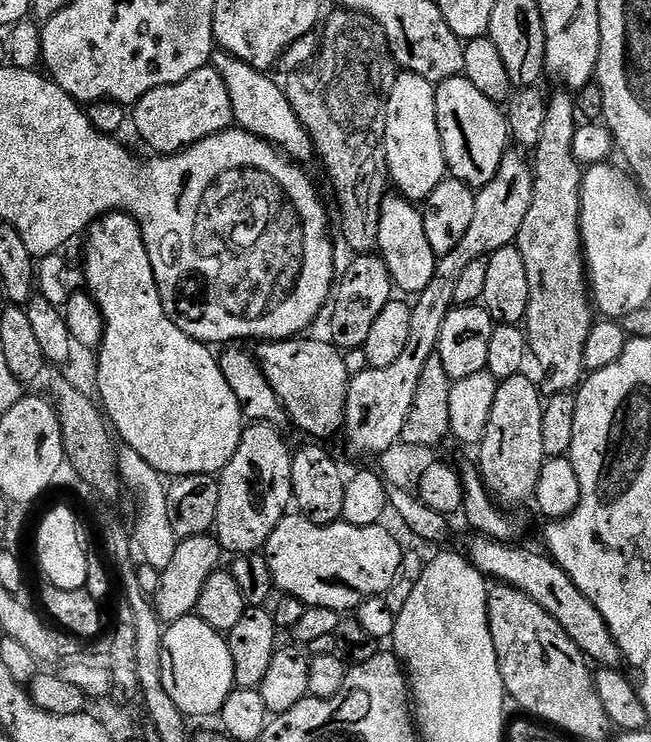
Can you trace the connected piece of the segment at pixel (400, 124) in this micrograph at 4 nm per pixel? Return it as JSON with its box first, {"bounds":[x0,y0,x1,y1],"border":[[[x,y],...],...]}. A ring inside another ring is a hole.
{"bounds":[384,71,448,202],"border":[[[401,71],[390,90],[386,106],[384,153],[388,174],[395,191],[413,202],[427,200],[429,194],[446,179],[448,163],[442,150],[436,113],[436,84],[413,72]]]}

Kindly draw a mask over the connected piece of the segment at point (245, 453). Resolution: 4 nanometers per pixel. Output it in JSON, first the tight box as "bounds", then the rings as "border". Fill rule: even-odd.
{"bounds":[214,423,293,553],"border":[[[249,423],[238,442],[238,450],[234,450],[234,458],[230,458],[230,462],[224,467],[223,472],[219,473],[218,518],[216,519],[214,535],[220,541],[220,547],[225,553],[260,552],[264,545],[268,543],[270,534],[274,534],[278,522],[282,522],[293,507],[293,449],[288,448],[288,444],[284,441],[284,436],[280,431],[281,429],[274,424]]]}

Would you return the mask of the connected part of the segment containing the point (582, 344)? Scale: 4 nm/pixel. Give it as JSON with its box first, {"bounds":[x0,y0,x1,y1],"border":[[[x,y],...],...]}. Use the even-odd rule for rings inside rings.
{"bounds":[514,90,594,394],"border":[[[560,90],[557,93],[557,96],[547,97],[546,122],[542,126],[542,138],[538,138],[538,146],[534,150],[534,198],[514,245],[522,254],[522,262],[526,262],[526,278],[530,281],[530,302],[526,317],[527,347],[531,359],[536,359],[541,370],[548,372],[548,377],[542,380],[543,391],[548,394],[579,389],[586,376],[586,338],[590,338],[594,323],[594,305],[584,263],[584,243],[580,237],[580,191],[584,172],[575,158],[572,145],[578,127],[576,104],[568,97],[571,95],[567,91]]]}

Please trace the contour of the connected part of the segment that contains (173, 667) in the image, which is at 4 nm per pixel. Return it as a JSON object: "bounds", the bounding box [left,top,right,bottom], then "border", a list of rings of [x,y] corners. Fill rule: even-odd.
{"bounds":[161,614,236,718],"border":[[[195,614],[169,624],[163,629],[161,672],[166,692],[173,698],[178,710],[184,712],[188,718],[215,717],[236,687],[234,658],[230,658],[227,639],[206,622],[202,622]]]}

